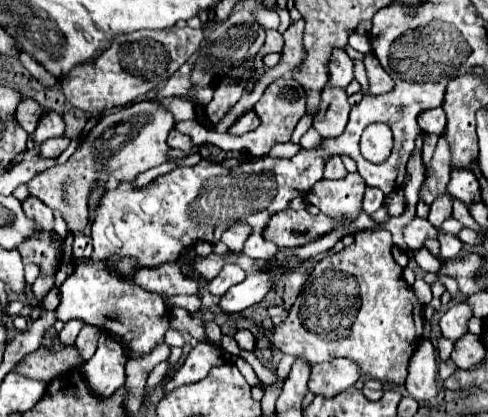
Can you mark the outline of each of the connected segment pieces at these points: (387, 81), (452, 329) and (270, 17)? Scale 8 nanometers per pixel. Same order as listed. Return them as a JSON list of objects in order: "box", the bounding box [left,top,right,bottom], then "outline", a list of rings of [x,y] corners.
[{"box":[364,54,394,94],"outline":[[[366,54],[364,64],[366,64],[368,78],[370,78],[370,90],[368,90],[370,94],[386,94],[386,92],[394,90],[394,80],[386,74],[386,70],[382,70],[382,66],[374,54]]]},{"box":[440,302,472,342],"outline":[[[466,302],[454,304],[442,318],[440,318],[440,330],[442,336],[456,342],[460,336],[468,332],[468,320],[472,318],[472,308]]]},{"box":[254,10,280,30],"outline":[[[260,10],[260,12],[254,12],[254,16],[256,16],[258,24],[264,26],[264,28],[274,28],[276,30],[278,24],[280,24],[280,18],[274,10]]]}]

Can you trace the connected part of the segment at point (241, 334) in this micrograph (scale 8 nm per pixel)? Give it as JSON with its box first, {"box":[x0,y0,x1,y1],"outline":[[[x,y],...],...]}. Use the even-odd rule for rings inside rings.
{"box":[234,330,256,350],"outline":[[[238,330],[236,332],[236,336],[234,336],[234,340],[238,342],[238,346],[240,348],[244,348],[244,350],[254,350],[254,346],[256,346],[256,340],[254,340],[254,336],[252,336],[252,332],[250,330]]]}

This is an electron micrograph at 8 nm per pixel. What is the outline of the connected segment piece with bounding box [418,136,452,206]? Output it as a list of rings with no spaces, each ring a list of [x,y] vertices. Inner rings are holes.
[[[440,136],[438,146],[436,146],[436,152],[434,152],[434,156],[428,162],[426,168],[428,168],[426,180],[420,186],[418,194],[420,194],[420,200],[430,206],[434,202],[434,198],[438,198],[438,194],[446,194],[446,182],[450,180],[448,178],[450,176],[450,170],[452,170],[452,164],[450,164],[450,148],[448,148],[448,142],[446,142],[444,136]]]

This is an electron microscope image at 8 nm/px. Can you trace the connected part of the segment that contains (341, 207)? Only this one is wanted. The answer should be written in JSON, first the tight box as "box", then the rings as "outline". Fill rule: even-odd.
{"box":[306,172,366,224],"outline":[[[356,172],[348,174],[342,180],[316,182],[306,198],[310,204],[318,206],[320,212],[340,220],[342,224],[350,224],[362,210],[364,190],[366,190],[364,178]]]}

